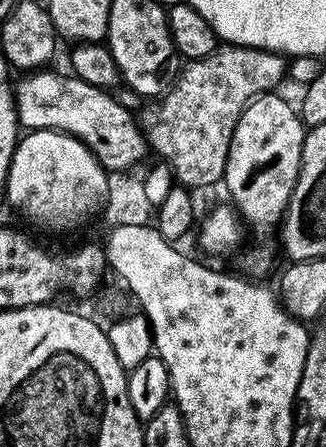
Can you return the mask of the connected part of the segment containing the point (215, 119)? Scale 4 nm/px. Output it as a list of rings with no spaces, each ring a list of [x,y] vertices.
[[[221,45],[205,59],[186,62],[180,68],[177,80],[160,101],[146,102],[149,104],[142,109],[141,115],[139,111],[139,126],[145,134],[145,142],[152,154],[154,151],[156,158],[173,170],[174,180],[180,186],[198,189],[209,187],[212,183],[220,184],[224,180],[227,153],[239,117],[245,112],[250,99],[256,99],[258,95],[272,92],[276,88],[273,86],[285,75],[285,63],[286,56],[275,51]]]

